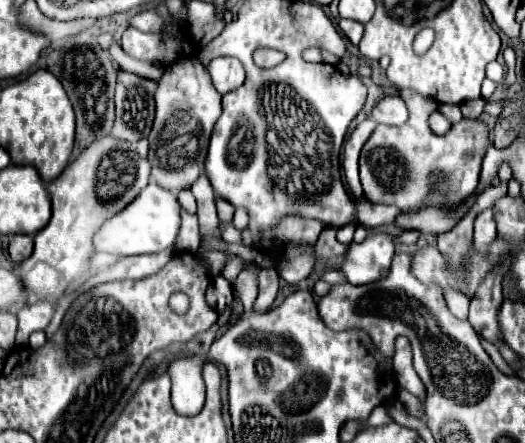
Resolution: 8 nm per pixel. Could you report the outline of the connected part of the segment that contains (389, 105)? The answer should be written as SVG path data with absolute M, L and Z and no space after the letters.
M390 95L372 109L370 119L384 125L404 125L404 121L408 121L408 109L398 95Z

